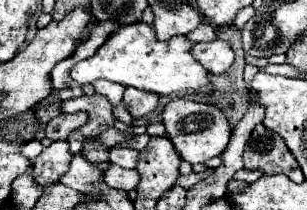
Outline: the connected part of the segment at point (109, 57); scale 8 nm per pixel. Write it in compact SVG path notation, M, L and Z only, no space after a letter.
M146 23L122 25L108 37L108 41L102 47L98 47L98 51L90 59L76 63L70 69L70 77L80 85L94 83L96 79L106 79L124 87L136 87L158 95L192 93L208 85L206 69L198 61L194 61L190 53L192 45L194 43L188 41L188 37L184 35L172 37L168 41L156 41L154 29Z

